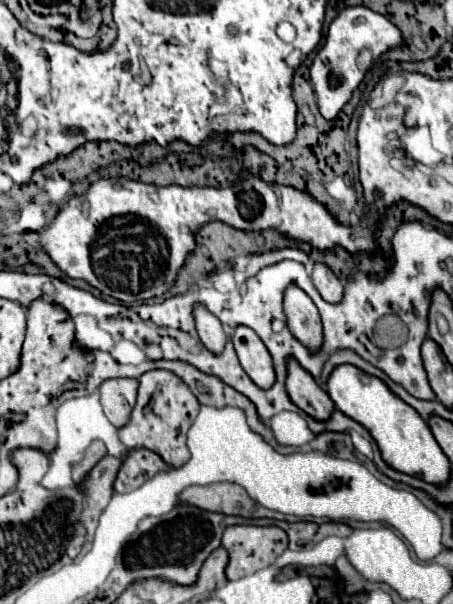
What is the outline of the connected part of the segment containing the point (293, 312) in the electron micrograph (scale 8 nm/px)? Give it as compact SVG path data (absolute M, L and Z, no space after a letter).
M288 285L284 293L284 313L292 335L308 349L316 351L322 345L322 323L314 301L298 287Z

